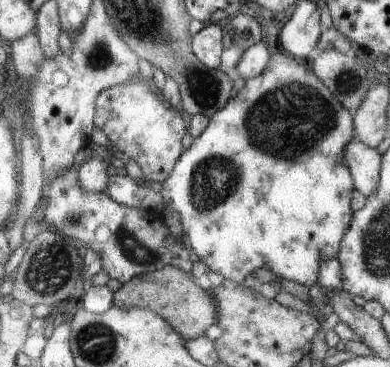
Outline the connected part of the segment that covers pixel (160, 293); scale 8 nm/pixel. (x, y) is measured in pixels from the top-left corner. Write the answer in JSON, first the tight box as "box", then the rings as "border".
{"box":[113,265,216,339],"border":[[[166,265],[156,272],[132,277],[132,280],[124,283],[113,293],[113,303],[120,309],[143,308],[154,311],[170,322],[182,337],[188,337],[188,339],[205,335],[206,329],[216,321],[212,297],[206,291],[202,291],[198,285],[194,285],[190,273],[174,265]]]}

